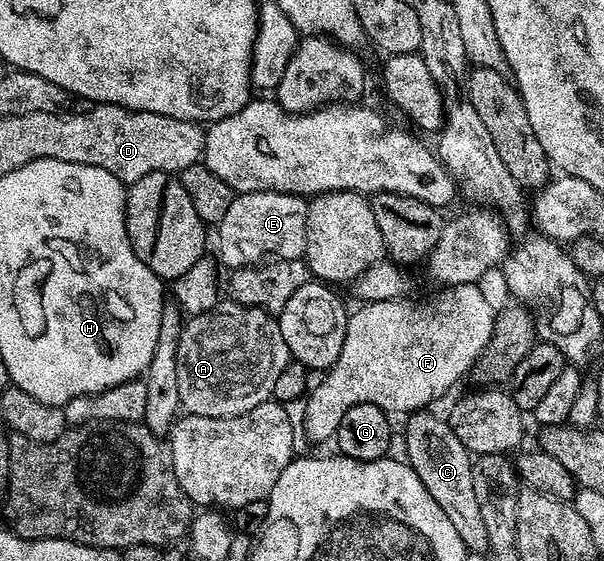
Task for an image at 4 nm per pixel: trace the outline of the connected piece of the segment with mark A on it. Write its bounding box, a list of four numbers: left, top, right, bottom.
[176,300,290,418]

